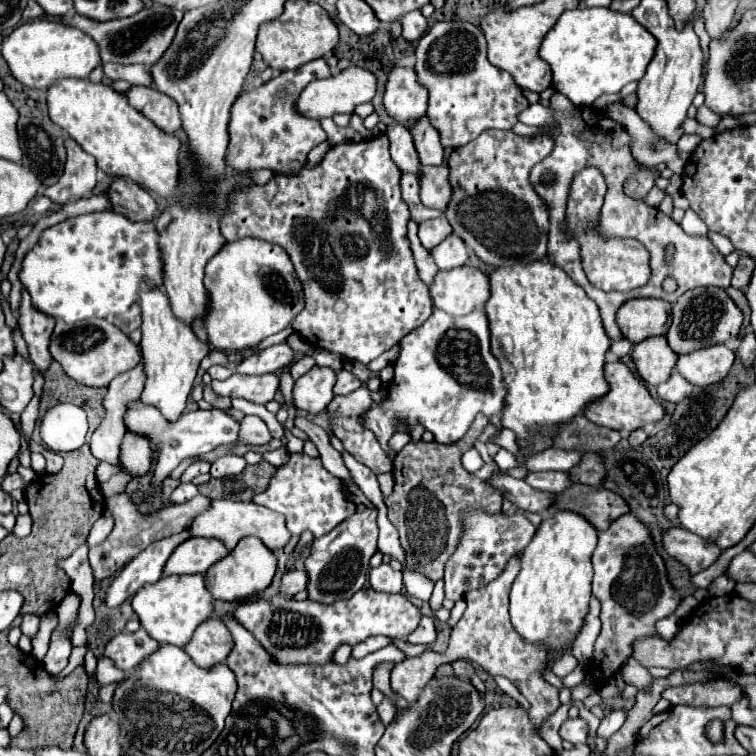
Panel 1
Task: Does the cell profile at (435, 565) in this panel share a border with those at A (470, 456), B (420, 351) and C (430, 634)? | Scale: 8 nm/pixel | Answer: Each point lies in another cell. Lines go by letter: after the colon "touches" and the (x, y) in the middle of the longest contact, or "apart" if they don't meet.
A: touches (461, 460)
B: touches (465, 433)
C: apart

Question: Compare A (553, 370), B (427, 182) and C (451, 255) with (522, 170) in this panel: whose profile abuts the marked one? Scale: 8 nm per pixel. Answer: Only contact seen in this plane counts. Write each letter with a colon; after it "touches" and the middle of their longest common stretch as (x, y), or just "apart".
A: touches (519, 263)
B: touches (450, 185)
C: touches (462, 241)

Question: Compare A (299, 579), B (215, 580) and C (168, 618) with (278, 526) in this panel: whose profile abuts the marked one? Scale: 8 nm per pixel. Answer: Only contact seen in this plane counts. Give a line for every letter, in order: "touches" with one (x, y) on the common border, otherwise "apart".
A: apart
B: touches (254, 537)
C: apart

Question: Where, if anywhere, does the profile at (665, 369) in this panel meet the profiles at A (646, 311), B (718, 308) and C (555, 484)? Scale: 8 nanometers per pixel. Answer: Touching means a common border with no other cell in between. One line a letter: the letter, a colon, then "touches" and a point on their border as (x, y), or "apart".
A: touches (649, 337)
B: touches (670, 346)
C: apart

